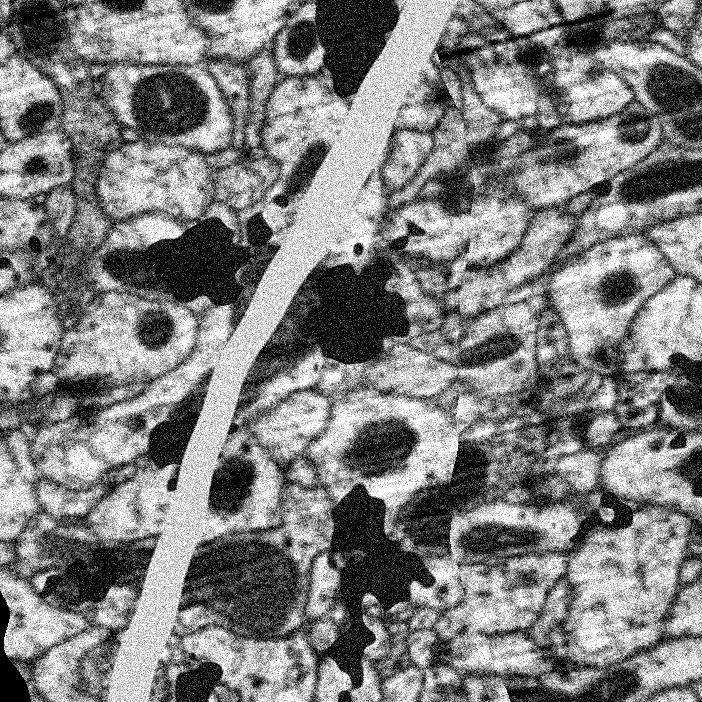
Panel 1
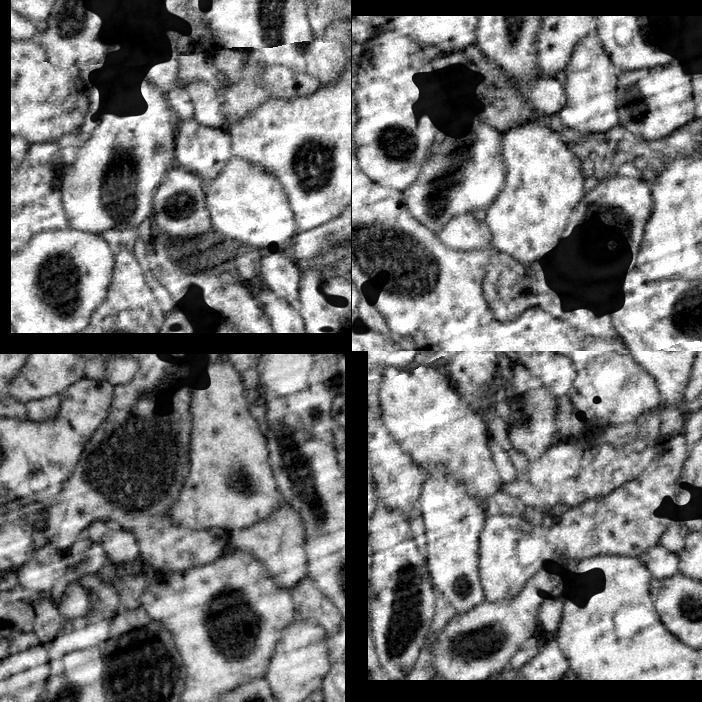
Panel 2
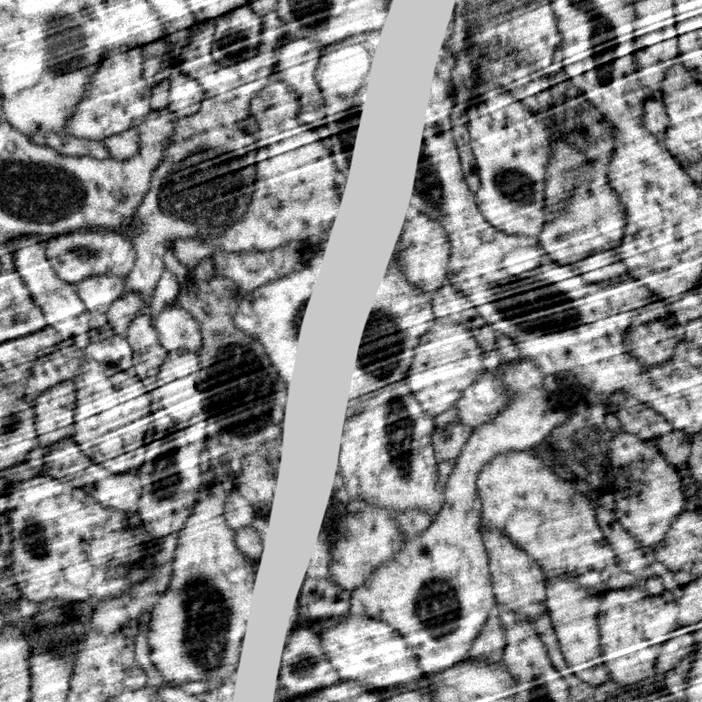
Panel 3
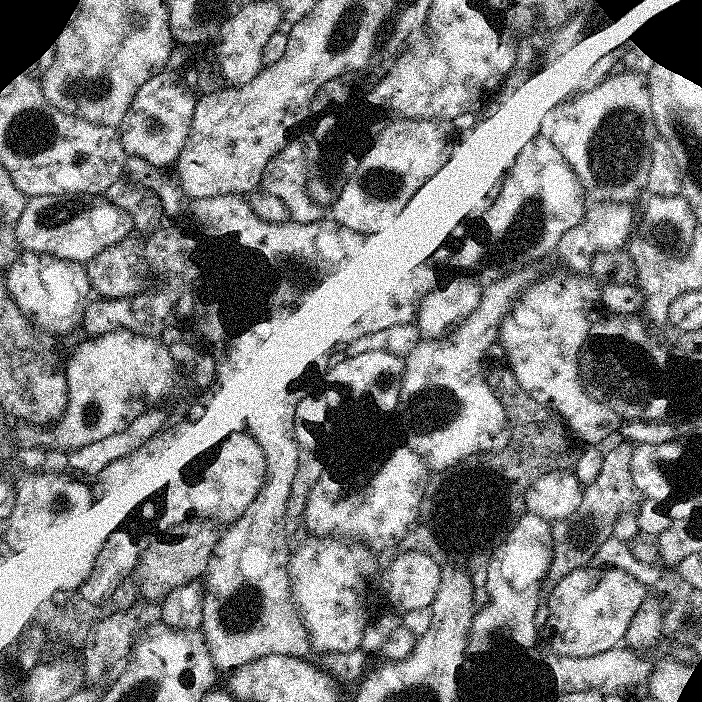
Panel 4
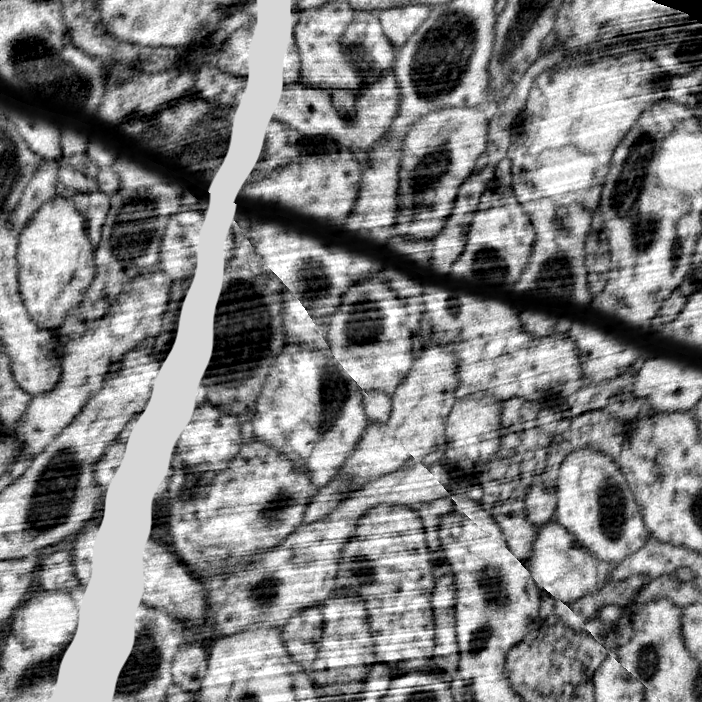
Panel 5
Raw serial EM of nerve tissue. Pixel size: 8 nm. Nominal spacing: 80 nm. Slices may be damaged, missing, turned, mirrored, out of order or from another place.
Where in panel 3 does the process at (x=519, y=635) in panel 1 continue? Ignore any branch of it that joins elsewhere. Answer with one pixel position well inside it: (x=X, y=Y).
(x=55, y=409)

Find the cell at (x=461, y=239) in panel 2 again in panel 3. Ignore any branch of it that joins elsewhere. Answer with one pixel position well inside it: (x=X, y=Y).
(x=605, y=267)

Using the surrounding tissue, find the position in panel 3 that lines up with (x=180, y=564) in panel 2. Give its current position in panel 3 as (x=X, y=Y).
(x=263, y=282)

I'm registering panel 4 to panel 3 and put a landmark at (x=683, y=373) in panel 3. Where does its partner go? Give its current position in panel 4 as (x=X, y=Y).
(x=133, y=251)

